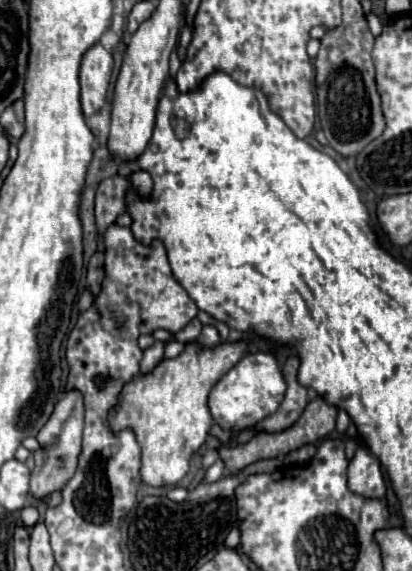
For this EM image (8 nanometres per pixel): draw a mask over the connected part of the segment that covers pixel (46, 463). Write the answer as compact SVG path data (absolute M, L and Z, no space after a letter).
M78 389L66 391L66 395L56 403L56 409L54 409L50 421L38 433L40 449L34 451L36 467L32 471L32 481L30 481L32 495L48 497L56 489L62 489L72 479L72 475L76 471L80 447L82 447L82 427L84 427L82 393L78 393Z

